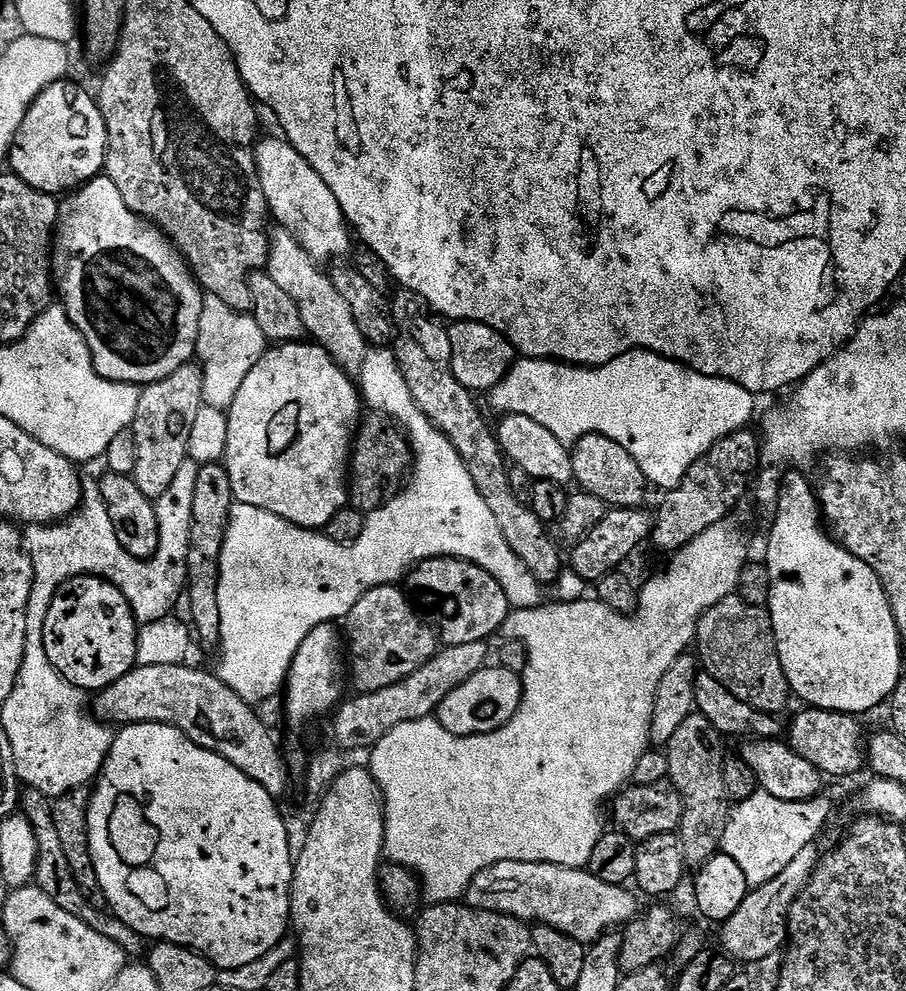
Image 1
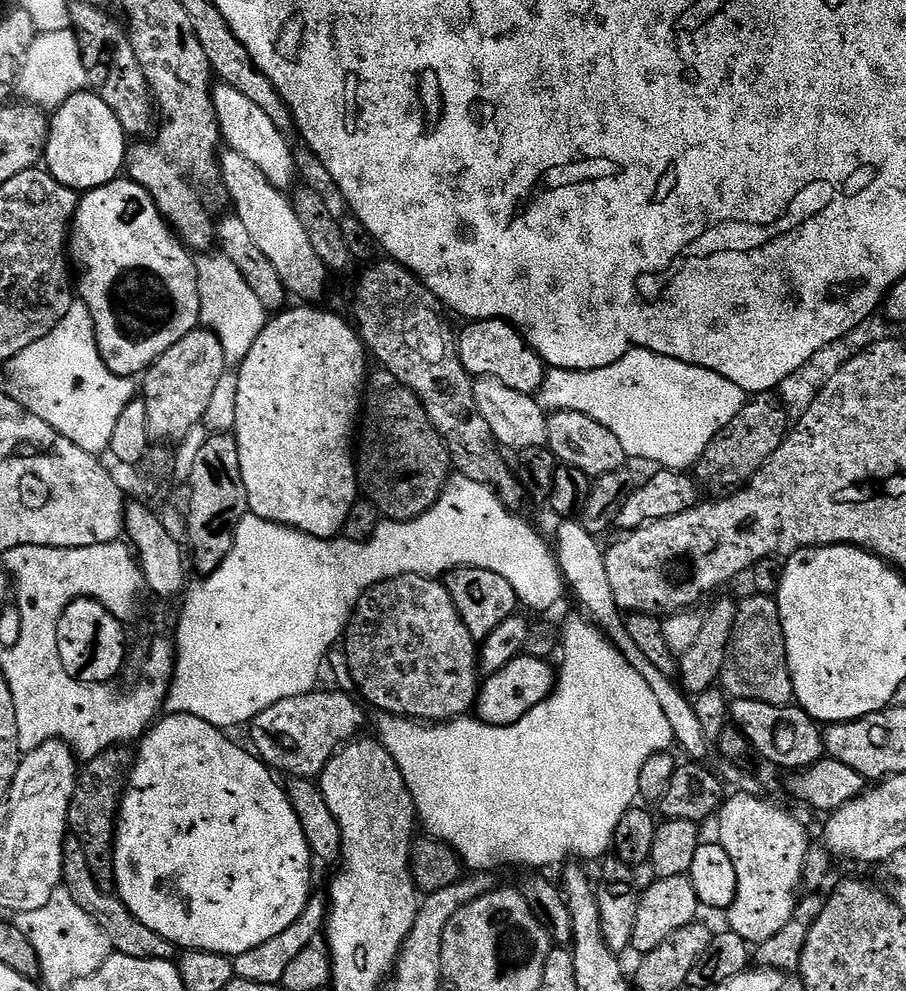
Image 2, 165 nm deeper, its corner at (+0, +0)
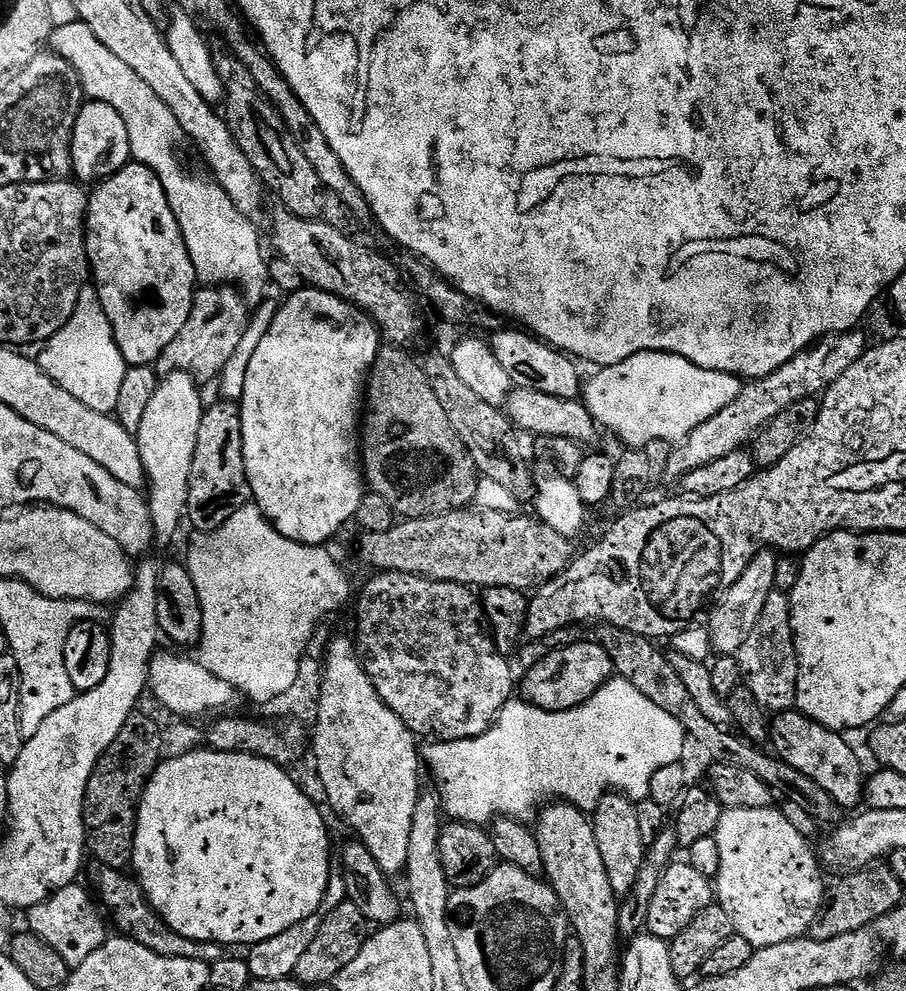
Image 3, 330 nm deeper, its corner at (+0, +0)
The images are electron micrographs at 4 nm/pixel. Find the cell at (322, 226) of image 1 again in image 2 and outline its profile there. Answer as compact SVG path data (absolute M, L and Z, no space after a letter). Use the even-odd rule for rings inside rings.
M217 83L212 89L212 101L223 143L231 151L242 154L242 158L254 162L254 166L258 166L258 170L266 174L266 178L275 188L291 189L297 181L295 182L296 160L292 157L291 146L288 145L291 144L289 137L283 136L278 126L270 122L270 117L257 104L250 102L250 98L245 98L240 91L234 90L234 86Z

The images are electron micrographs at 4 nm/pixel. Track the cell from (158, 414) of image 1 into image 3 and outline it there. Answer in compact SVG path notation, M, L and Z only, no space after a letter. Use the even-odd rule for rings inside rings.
M204 286L197 291L192 302L190 318L186 326L178 330L178 338L166 346L166 350L156 361L157 373L188 372L197 381L214 380L221 375L226 362L233 357L241 345L250 317L250 305L243 295L232 286Z

